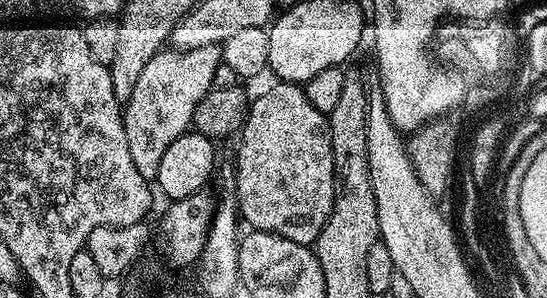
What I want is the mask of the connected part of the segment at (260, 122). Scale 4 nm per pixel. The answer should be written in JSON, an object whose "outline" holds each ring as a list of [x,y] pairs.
{"outline":[[[273,82],[262,96],[252,97],[249,113],[239,129],[240,136],[235,189],[240,219],[244,223],[246,220],[248,227],[258,232],[274,232],[277,236],[291,238],[291,242],[316,245],[327,218],[333,213],[337,185],[333,177],[331,134],[326,113],[315,110],[315,106],[307,102],[302,85]]]}

